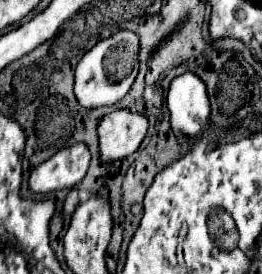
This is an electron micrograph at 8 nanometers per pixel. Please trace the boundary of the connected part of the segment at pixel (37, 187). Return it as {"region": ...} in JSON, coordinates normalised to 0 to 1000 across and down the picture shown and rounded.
{"region":[[[324,522],[240,536],[240,551],[218,551],[202,573],[126,617],[111,690],[126,704],[195,704],[240,682],[279,682],[324,646],[340,580],[347,551],[324,536]]]}

